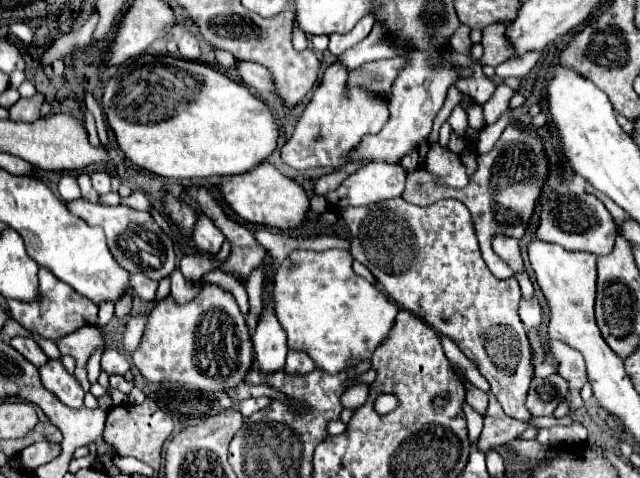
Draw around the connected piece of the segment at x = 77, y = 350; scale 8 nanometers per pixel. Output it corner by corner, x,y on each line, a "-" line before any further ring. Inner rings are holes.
85,326
83,330
77,330
77,332
61,338
61,342
57,342
57,346
59,346
61,354
69,354
75,358
75,378
87,392
91,386
87,382
87,362
93,352
105,350
105,340
103,340
101,330
95,326

